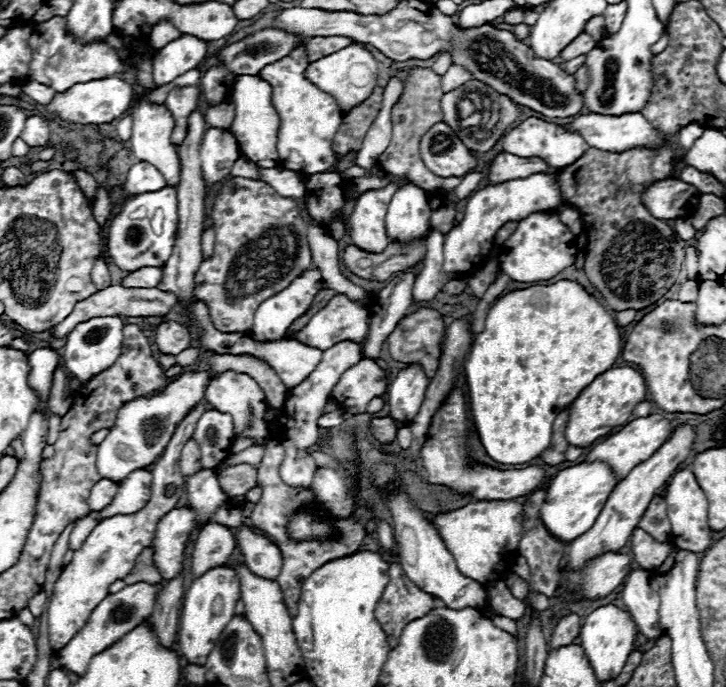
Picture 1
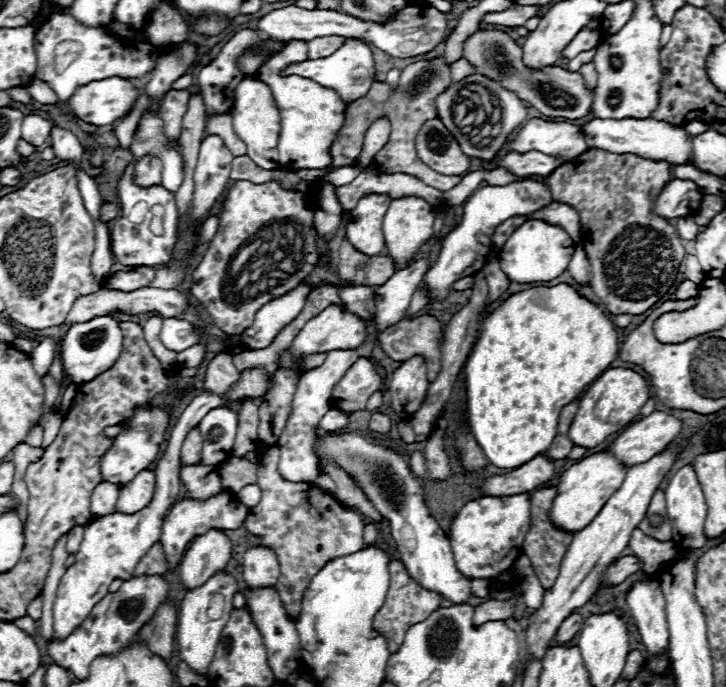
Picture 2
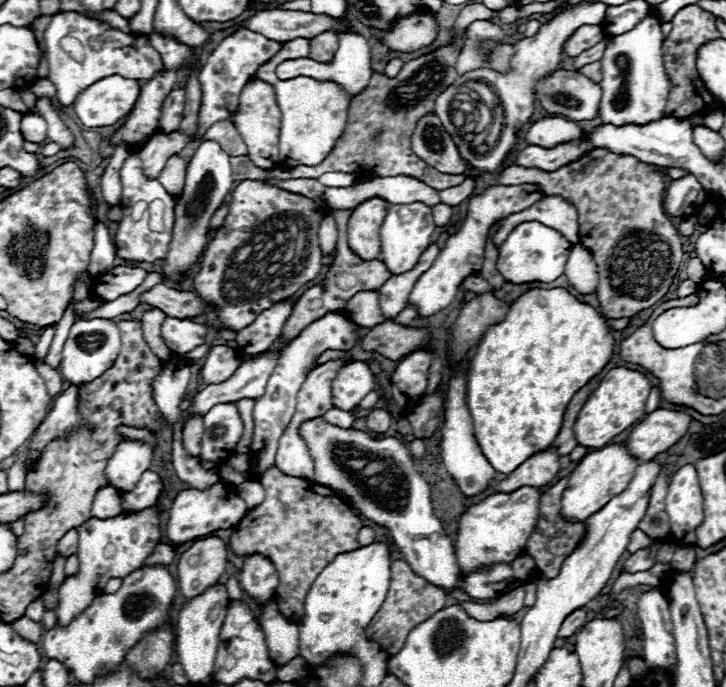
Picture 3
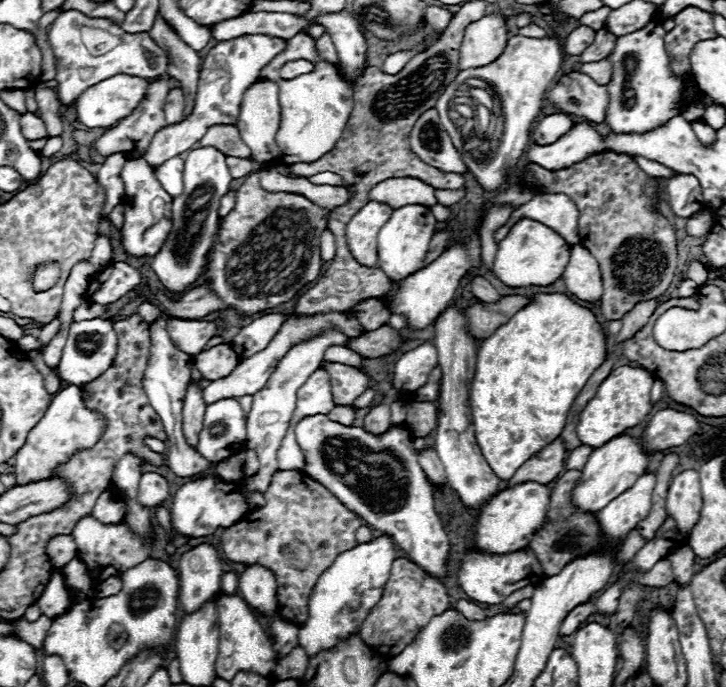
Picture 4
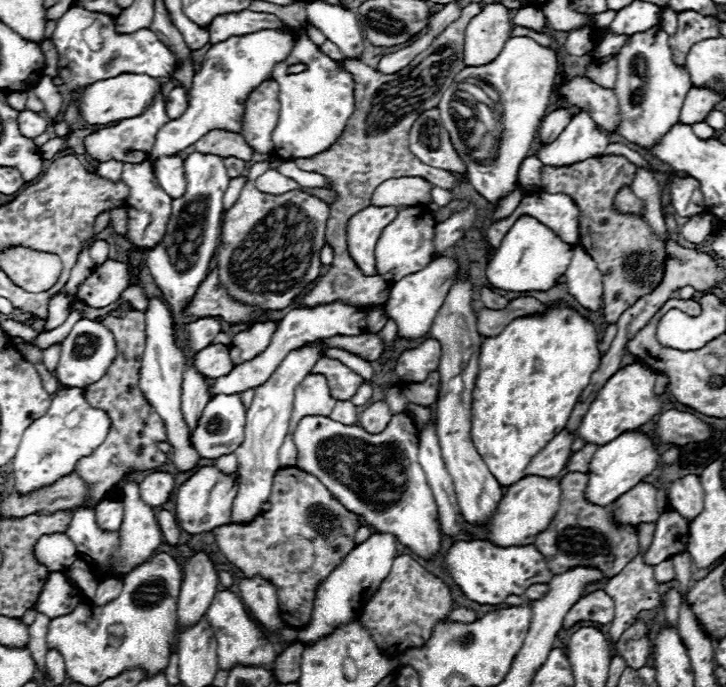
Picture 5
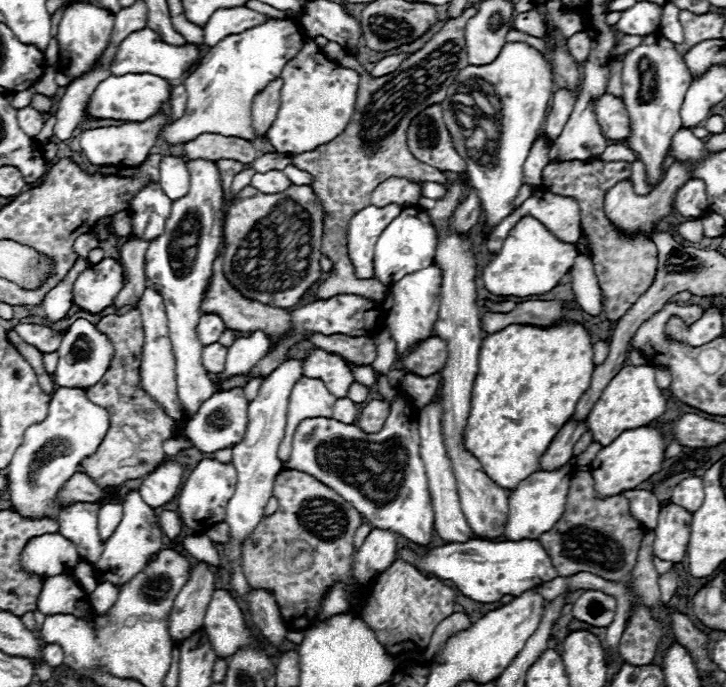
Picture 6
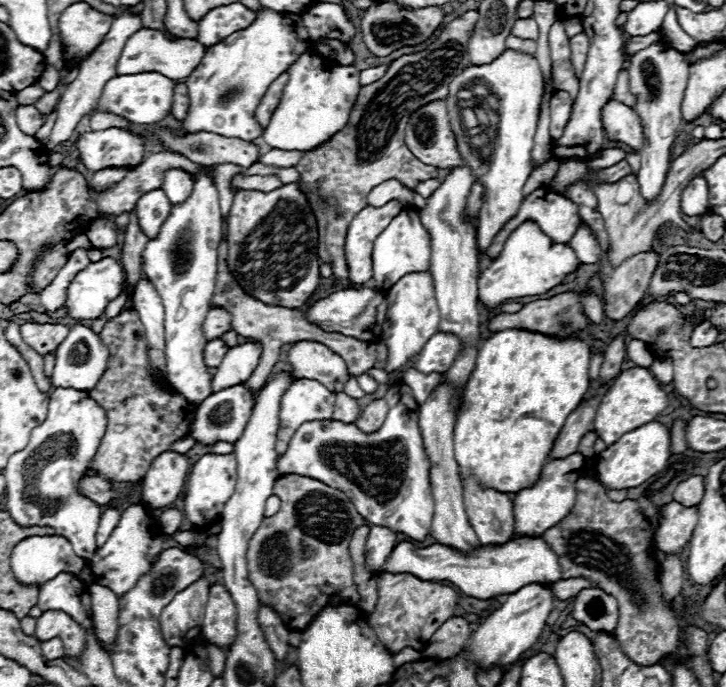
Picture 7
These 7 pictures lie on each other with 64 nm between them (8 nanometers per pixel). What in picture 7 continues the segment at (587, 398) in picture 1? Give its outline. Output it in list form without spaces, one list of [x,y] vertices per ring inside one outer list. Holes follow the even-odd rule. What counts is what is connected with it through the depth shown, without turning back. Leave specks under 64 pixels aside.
[[[636,366],[636,368],[622,370],[616,376],[612,388],[602,396],[602,400],[598,404],[598,410],[594,416],[594,432],[598,434],[598,438],[602,438],[610,446],[624,432],[630,432],[642,424],[652,422],[656,416],[660,416],[664,412],[666,406],[668,406],[668,396],[648,368]]]

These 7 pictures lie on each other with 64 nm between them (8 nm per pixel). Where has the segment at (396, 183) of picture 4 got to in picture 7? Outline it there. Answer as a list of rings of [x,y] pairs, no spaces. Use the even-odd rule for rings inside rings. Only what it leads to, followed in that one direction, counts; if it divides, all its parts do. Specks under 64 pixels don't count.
[[[386,180],[382,184],[378,184],[370,196],[368,196],[368,204],[374,204],[374,206],[382,206],[390,200],[402,200],[404,206],[412,206],[412,194],[414,190],[410,190],[408,186],[404,186],[402,182],[398,180]]]

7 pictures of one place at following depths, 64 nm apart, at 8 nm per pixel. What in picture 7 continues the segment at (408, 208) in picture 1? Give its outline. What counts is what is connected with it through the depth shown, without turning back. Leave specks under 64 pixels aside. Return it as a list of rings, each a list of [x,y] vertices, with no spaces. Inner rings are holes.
[[[404,208],[388,226],[386,230],[378,236],[378,240],[374,242],[374,256],[372,256],[372,264],[374,264],[374,276],[372,282],[378,284],[378,288],[388,290],[390,286],[394,286],[402,276],[410,274],[410,272],[424,272],[430,266],[430,234],[428,230],[422,226],[420,222],[420,214],[416,208]]]

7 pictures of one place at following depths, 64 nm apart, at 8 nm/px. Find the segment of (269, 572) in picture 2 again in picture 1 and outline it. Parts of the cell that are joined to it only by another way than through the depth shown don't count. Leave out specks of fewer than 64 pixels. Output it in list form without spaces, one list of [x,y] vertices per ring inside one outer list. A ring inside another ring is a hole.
[[[240,524],[236,530],[238,530],[236,542],[238,542],[240,550],[242,550],[246,566],[256,576],[276,580],[276,576],[280,574],[280,568],[282,568],[280,548],[276,544],[272,544],[266,538],[266,534],[260,534],[250,526]]]

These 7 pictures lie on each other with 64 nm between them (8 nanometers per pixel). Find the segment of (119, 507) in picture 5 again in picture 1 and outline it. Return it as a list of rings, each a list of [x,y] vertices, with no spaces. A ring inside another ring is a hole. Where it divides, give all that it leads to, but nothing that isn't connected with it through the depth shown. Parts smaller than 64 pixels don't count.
[[[102,478],[100,482],[96,482],[96,484],[92,486],[90,498],[88,498],[90,510],[100,512],[102,508],[106,508],[106,504],[110,504],[110,500],[114,498],[116,488],[118,488],[118,484],[112,482],[112,480],[106,480],[106,478]]]

